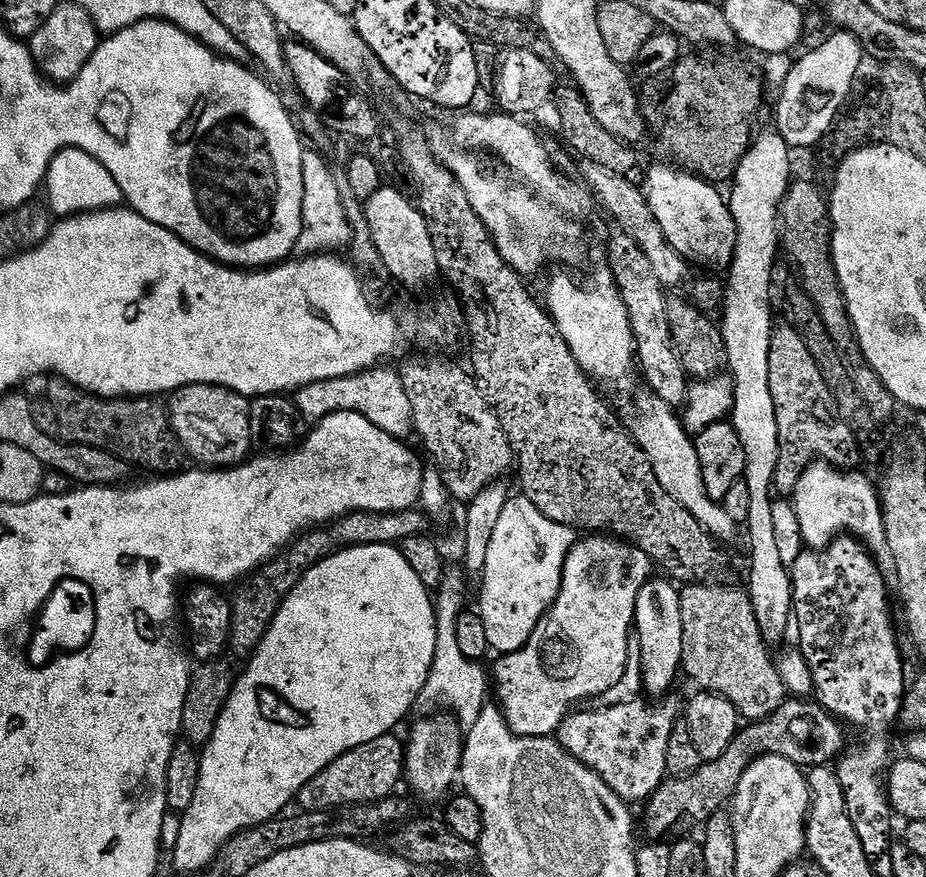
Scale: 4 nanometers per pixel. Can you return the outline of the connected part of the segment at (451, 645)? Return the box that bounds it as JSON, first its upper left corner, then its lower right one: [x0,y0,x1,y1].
[419,570,486,730]

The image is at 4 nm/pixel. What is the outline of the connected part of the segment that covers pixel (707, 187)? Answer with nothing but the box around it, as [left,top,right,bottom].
[642,164,735,274]

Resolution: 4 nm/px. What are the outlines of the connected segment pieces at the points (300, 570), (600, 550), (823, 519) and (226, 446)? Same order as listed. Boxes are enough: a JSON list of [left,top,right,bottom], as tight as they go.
[[182,510,430,746],[496,534,653,737],[790,464,894,573],[166,384,254,470]]

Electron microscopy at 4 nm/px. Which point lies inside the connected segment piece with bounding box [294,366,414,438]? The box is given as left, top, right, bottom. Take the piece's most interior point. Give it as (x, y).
(379, 396)

